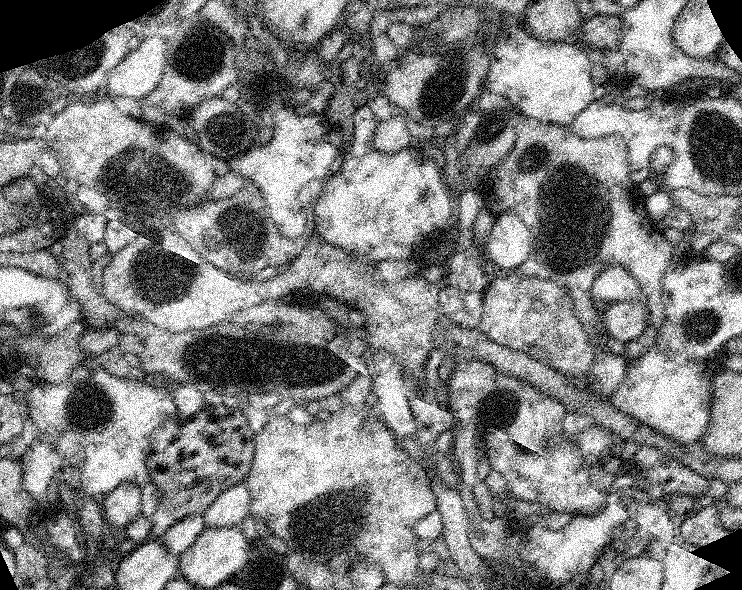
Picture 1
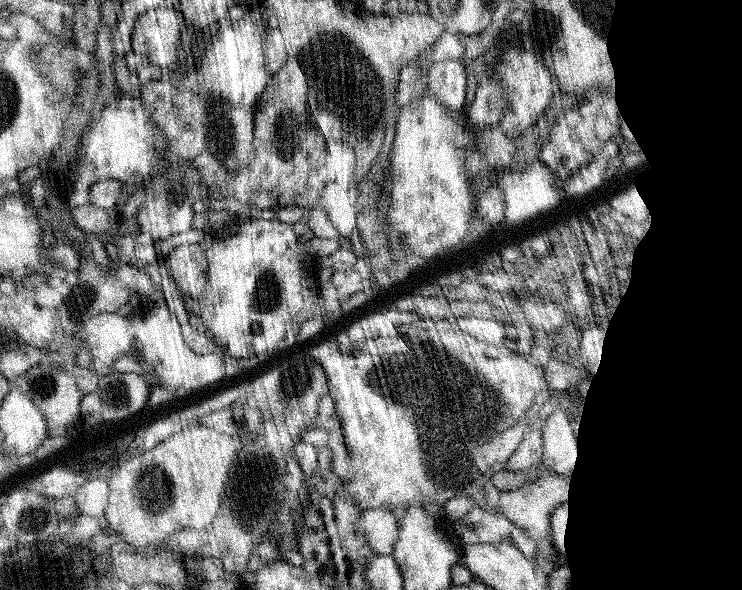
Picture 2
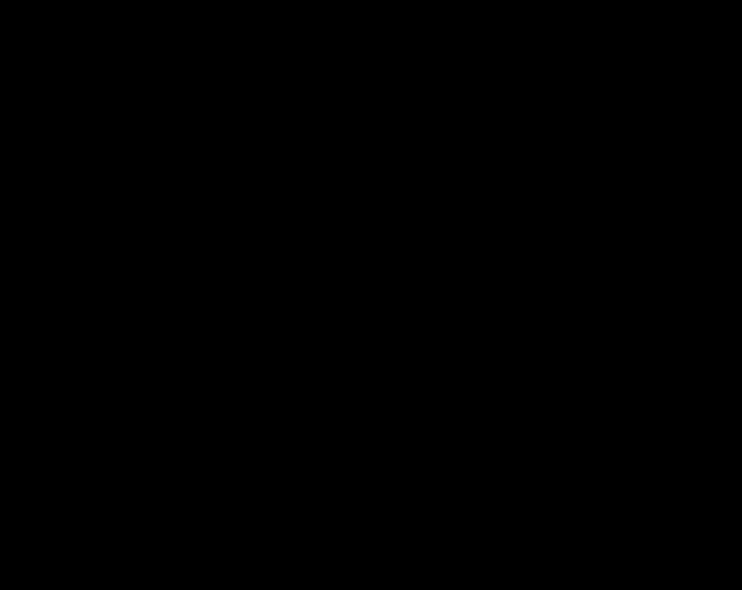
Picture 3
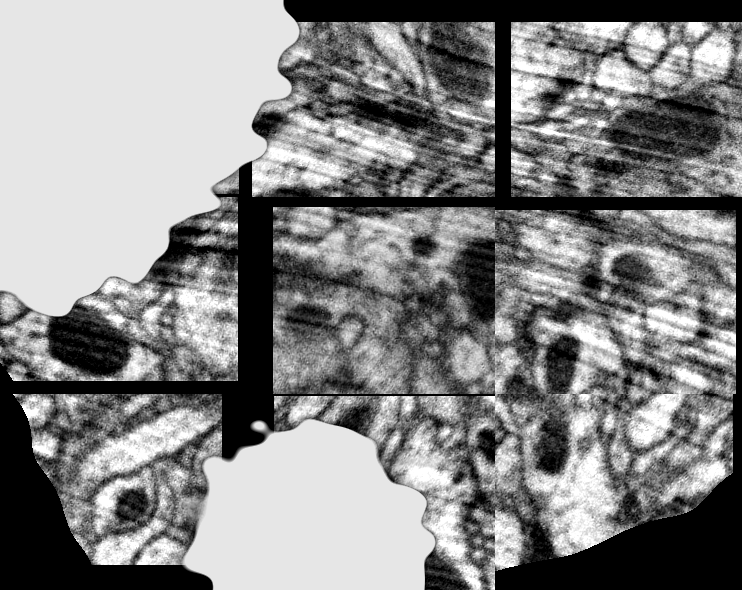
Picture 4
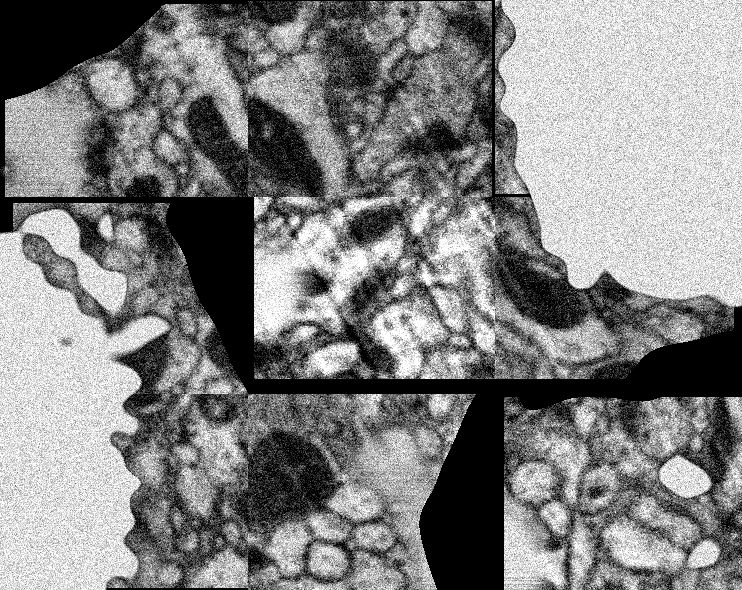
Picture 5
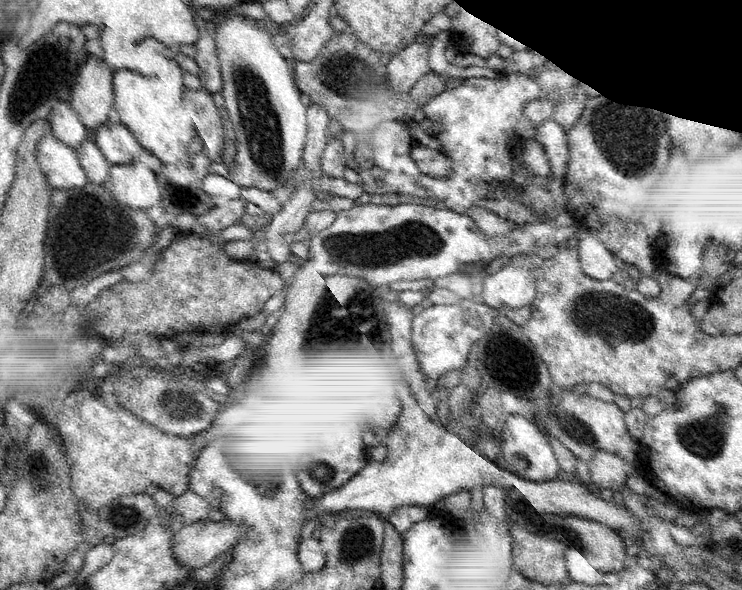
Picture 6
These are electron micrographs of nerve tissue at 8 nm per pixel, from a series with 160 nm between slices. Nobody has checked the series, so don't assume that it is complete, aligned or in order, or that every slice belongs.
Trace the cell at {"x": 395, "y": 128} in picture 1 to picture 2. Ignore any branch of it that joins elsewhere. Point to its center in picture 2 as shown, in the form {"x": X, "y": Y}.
{"x": 189, "y": 264}

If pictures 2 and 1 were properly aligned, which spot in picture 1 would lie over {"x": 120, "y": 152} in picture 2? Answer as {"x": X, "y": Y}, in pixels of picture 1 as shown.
{"x": 446, "y": 38}

